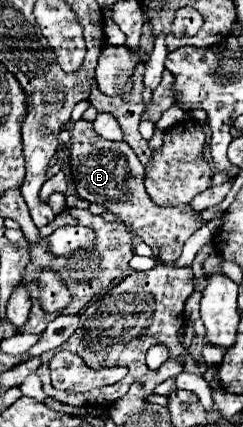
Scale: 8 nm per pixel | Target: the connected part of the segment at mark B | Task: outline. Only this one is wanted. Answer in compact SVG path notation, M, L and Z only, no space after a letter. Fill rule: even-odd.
M77 120L71 130L71 150L69 150L71 174L77 186L77 194L87 202L101 202L105 210L121 218L121 222L135 232L147 246L153 248L153 258L157 262L171 262L181 256L185 240L203 226L187 204L175 208L157 206L145 190L145 168L137 160L135 152L127 142L103 140L91 122Z

